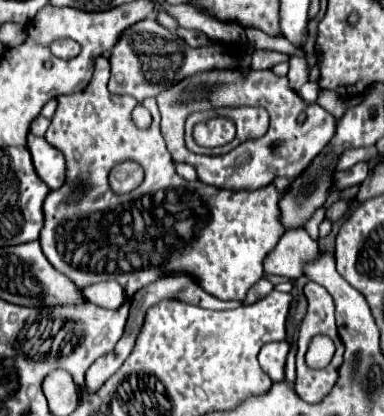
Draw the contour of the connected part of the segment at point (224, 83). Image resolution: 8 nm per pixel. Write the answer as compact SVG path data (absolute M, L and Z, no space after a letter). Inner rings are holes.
M224 69L224 71L202 71L200 75L190 75L183 81L168 87L156 97L158 109L162 115L162 135L166 139L168 151L176 163L190 163L198 179L208 185L228 187L228 189L258 189L270 185L274 177L282 175L286 179L298 177L306 165L314 159L320 149L328 145L336 131L336 119L318 103L306 103L288 83L288 77L278 77L272 71L242 71L242 69ZM206 85L210 87L207 97L195 95L192 99L184 97L182 87ZM218 107L266 107L270 115L268 131L258 139L248 139L226 155L196 155L186 149L184 127L188 116L196 111L205 111Z

